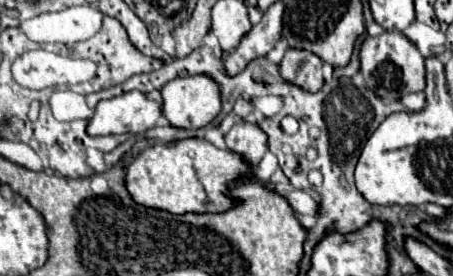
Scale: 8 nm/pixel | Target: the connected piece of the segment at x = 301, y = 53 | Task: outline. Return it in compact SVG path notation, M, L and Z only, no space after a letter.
M287 49L281 61L281 77L299 85L305 91L319 91L323 85L321 59L305 49Z

